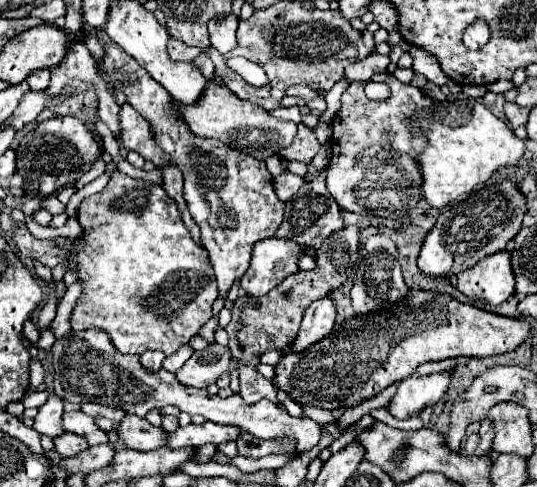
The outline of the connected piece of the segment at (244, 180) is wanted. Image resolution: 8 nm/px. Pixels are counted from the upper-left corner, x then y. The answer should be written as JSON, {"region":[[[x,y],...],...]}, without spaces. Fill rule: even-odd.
{"region":[[[116,43],[106,45],[100,67],[112,77],[114,87],[128,97],[128,103],[150,123],[156,143],[168,151],[180,167],[184,175],[184,199],[194,221],[200,225],[202,243],[210,253],[218,281],[218,297],[228,295],[232,283],[246,273],[254,243],[274,237],[284,217],[284,203],[276,197],[266,163],[242,155],[218,139],[194,135],[180,117],[170,93]]]}

